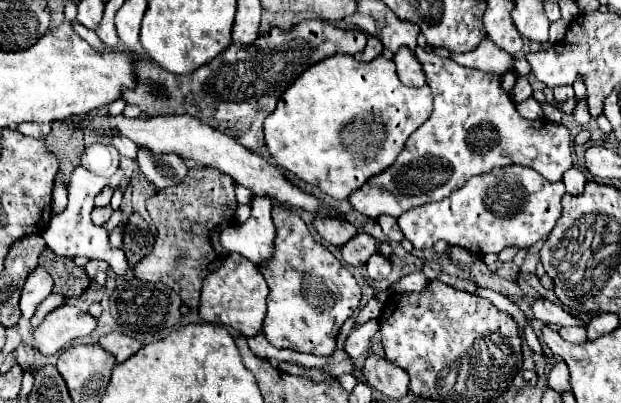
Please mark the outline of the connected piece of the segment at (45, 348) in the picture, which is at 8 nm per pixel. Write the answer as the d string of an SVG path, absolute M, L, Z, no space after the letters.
M64 304L50 312L42 324L32 330L34 348L44 356L52 356L64 350L72 340L88 336L96 324L98 322L88 312Z

